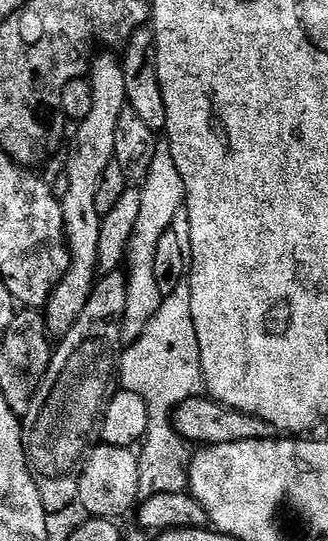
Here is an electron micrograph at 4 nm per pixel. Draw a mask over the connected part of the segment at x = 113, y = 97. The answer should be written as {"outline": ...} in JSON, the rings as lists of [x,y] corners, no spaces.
{"outline":[[[99,56],[92,61],[87,77],[93,94],[91,114],[87,114],[87,118],[76,125],[77,133],[69,148],[69,165],[65,168],[65,196],[63,192],[60,197],[65,237],[69,243],[69,269],[59,286],[55,286],[49,303],[43,309],[45,325],[49,327],[50,337],[53,338],[66,336],[71,326],[75,326],[79,314],[83,314],[83,306],[87,306],[87,298],[99,272],[97,259],[102,216],[99,210],[95,210],[95,194],[99,190],[103,170],[114,163],[115,126],[119,122],[119,114],[123,114],[127,106],[122,61],[117,56]]]}

